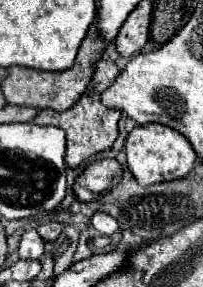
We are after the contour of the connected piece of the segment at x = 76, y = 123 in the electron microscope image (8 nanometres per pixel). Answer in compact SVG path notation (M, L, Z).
M99 60L97 66L95 66L95 74L89 82L89 88L87 92L81 94L81 98L65 112L55 112L55 110L41 110L37 116L35 116L35 124L39 126L59 126L67 132L67 154L65 154L65 162L69 168L77 168L81 162L85 162L87 158L95 156L97 152L103 152L103 150L109 150L119 134L117 130L117 122L121 118L121 112L117 110L111 110L107 106L101 104L101 92L105 92L117 78L119 70L117 66L111 62L111 60Z

